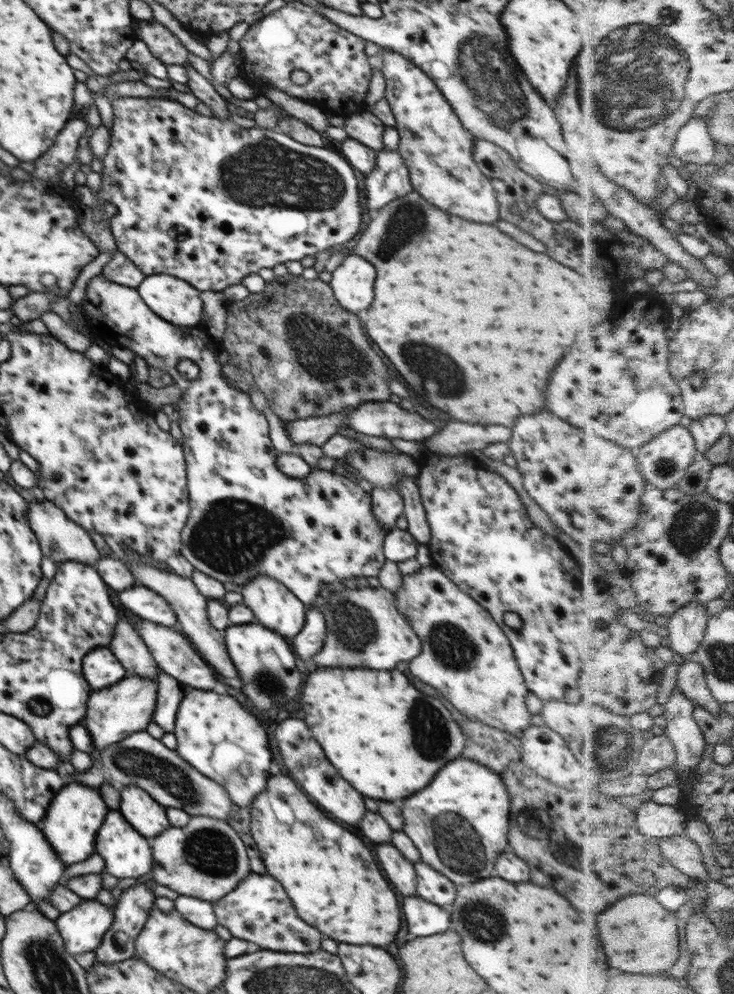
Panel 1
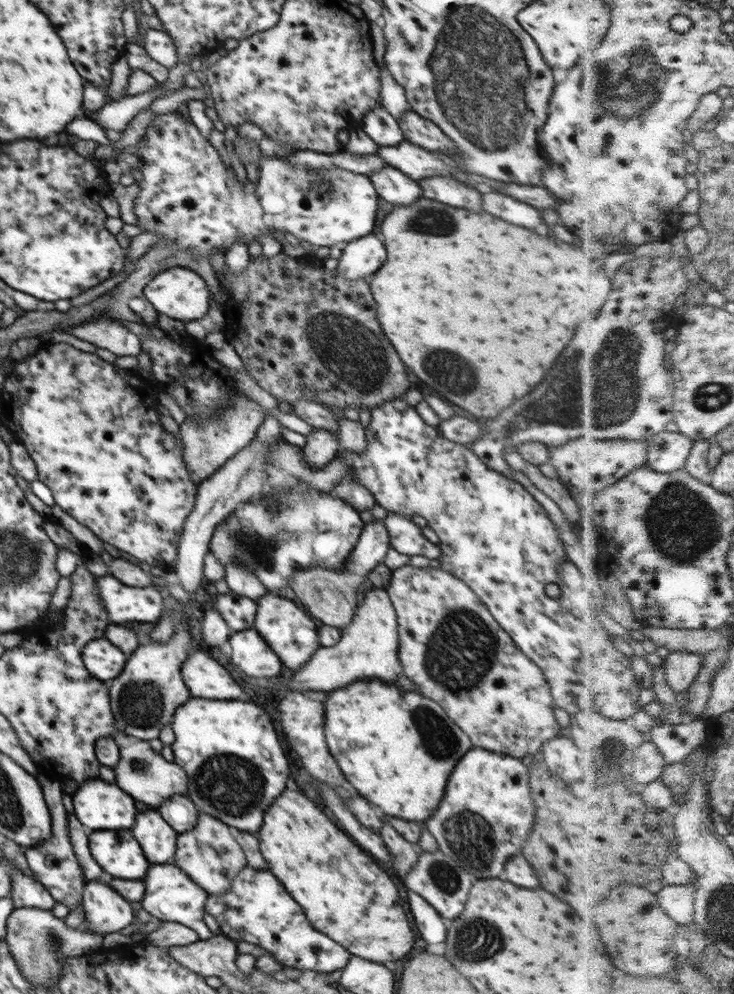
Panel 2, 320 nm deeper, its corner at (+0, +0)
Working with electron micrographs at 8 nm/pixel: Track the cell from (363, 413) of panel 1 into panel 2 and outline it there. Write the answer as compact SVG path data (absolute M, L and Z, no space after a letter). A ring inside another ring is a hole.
M297 400L293 405L293 413L299 416L306 424L319 429L339 432L339 420L344 413L333 412L328 405L320 404L312 400Z

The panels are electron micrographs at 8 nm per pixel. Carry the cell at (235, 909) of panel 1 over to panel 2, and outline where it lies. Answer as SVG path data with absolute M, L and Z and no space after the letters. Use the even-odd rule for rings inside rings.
M244 867L232 879L230 888L224 894L208 895L205 912L216 919L222 935L264 948L291 970L330 973L346 968L352 955L341 944L315 929L302 907L282 888L274 874L264 869Z

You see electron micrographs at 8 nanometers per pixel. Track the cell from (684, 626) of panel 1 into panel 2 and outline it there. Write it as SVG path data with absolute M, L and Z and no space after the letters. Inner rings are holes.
M686 650L672 652L664 661L666 682L677 693L677 696L691 692L693 684L697 682L698 676L701 675L702 668L706 664L704 655Z

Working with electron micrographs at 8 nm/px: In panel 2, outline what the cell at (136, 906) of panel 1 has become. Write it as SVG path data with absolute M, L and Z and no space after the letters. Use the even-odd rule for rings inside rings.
M164 863L160 866L152 865L143 881L145 882L145 893L140 903L144 910L161 921L177 922L195 930L202 940L208 940L213 936L204 923L205 904L209 894L179 866L172 863Z

